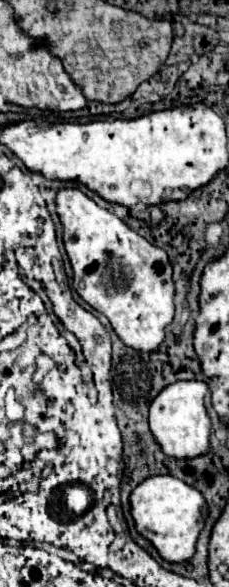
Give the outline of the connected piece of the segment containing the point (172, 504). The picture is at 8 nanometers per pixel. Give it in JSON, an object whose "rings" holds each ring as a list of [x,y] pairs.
{"rings":[[[155,475],[141,481],[129,495],[131,517],[135,521],[135,531],[145,537],[157,553],[169,563],[181,563],[193,557],[195,541],[205,521],[205,501],[201,493],[181,479],[171,475]]]}

